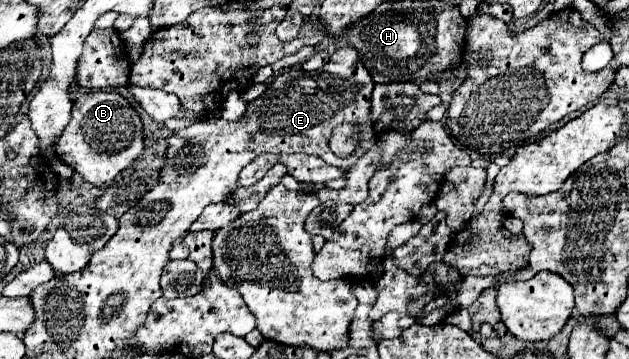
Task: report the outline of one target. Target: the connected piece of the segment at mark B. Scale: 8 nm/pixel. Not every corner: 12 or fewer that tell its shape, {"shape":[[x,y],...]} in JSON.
{"shape":[[114,91],[74,101],[56,155],[102,185],[132,167],[142,121]]}

